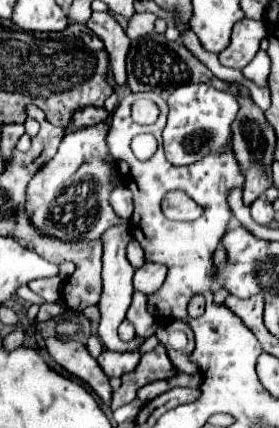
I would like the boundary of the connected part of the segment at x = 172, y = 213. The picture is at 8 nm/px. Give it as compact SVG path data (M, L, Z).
M181 190L167 192L161 208L169 220L197 220L203 214L203 208Z

